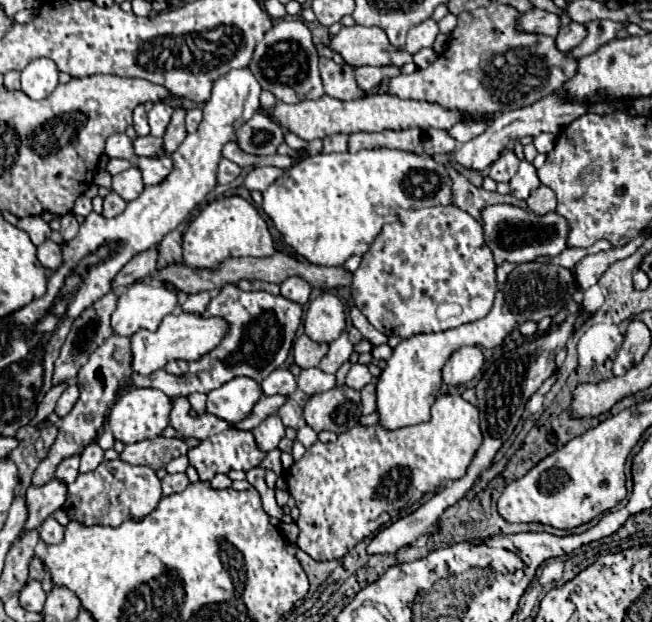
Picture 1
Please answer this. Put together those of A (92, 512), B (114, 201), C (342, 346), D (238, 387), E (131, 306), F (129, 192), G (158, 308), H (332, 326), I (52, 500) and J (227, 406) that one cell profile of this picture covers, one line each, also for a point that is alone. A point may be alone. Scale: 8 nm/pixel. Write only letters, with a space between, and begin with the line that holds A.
A
B
C
D J
E G
F
H
I

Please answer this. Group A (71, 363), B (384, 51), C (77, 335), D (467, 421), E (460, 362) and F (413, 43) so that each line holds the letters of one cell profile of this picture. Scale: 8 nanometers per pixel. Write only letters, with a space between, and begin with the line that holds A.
A C
B
D
E
F

